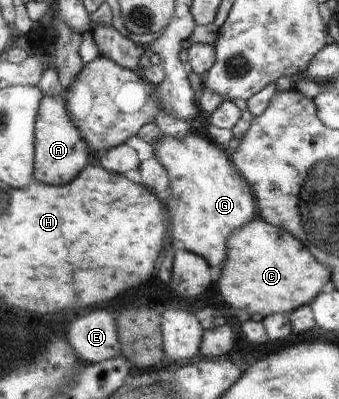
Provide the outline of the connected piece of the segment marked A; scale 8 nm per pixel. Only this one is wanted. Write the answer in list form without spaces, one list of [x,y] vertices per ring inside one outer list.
[[[44,96],[37,125],[36,170],[39,181],[62,186],[73,183],[89,163],[87,140],[71,115],[66,96]]]

